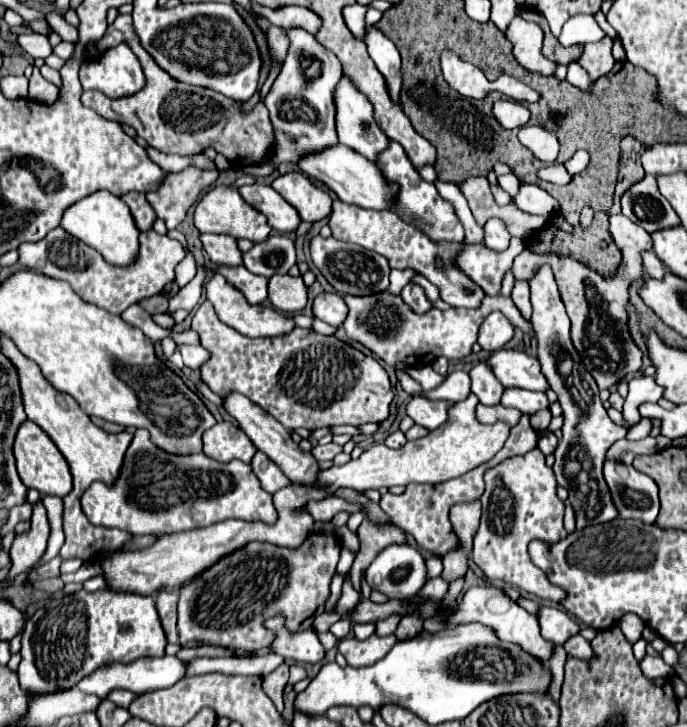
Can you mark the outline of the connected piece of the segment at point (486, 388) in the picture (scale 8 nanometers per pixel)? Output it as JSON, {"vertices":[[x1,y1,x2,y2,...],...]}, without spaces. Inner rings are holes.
{"vertices":[[481,361,479,365,475,365,471,371,471,391,479,397,479,401,483,405,499,405,501,403,501,395,505,391,505,387,501,385,501,381,495,377,493,369]]}

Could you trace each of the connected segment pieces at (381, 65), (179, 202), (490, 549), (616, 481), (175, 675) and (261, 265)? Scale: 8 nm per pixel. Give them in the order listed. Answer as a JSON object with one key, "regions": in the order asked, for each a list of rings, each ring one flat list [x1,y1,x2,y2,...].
{"regions":[[[377,25,367,27,367,37,365,37,367,53,375,61,377,69,381,71,387,91,393,103,399,103,399,89,401,89,401,55,395,47,395,43,385,37]],[[187,167,181,173,167,175,163,185,151,193,151,207,157,217,165,221,167,229,175,229,183,219,187,209,197,201,205,187,211,187,217,179,217,171]],[[535,447,527,455,511,457,485,473,485,485,485,493,481,495,481,525,473,537,473,561,491,581,499,579,541,599,561,603,567,593,561,587,553,587,547,575,533,565,527,553,527,547,533,539,559,543,567,537,563,527,565,505,555,493,555,475,553,469,545,465,545,455,539,447]],[[607,459,603,477,621,519,655,523,659,515,659,487,649,475,639,473,633,465]],[[163,655,163,657,143,657,143,659,137,659,133,663,105,663,103,667,95,669,91,675,83,677,77,687,83,691,83,693,93,693,97,695,99,699,107,699,111,691,115,689,127,689,127,691,133,691,137,695,141,693,147,693,147,691,157,691,157,689,163,689,163,687,171,687,175,685,185,673,185,665,183,661,179,661,175,655]],[[273,233,269,239,255,243,253,249,243,253,243,265,251,273,267,279,273,275,287,275,295,261,295,239,289,239,281,233]]]}

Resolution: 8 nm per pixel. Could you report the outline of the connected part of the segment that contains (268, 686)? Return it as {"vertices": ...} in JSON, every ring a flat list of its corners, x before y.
{"vertices":[[283,663,263,677,263,691,273,699,277,711,283,711,283,689,289,679,289,665]]}

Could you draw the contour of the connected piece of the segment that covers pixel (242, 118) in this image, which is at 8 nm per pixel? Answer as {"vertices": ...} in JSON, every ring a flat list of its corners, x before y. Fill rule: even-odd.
{"vertices":[[119,14,98,42,85,47,85,59,97,58,122,42,127,43,137,55,145,73,145,87,139,93,121,99,109,99,103,93,85,91,81,97,83,105,95,109,105,119,133,127,141,139,163,153,197,155,207,147,213,147,223,153,235,167,255,165,259,159,263,159,263,155,267,155,267,147,271,147,271,121,267,107,257,103,251,113,243,113,241,103,235,103,229,97,223,97,205,87,193,87,171,79,163,69,157,67,157,63,153,63,153,57,141,46,131,14]]}

